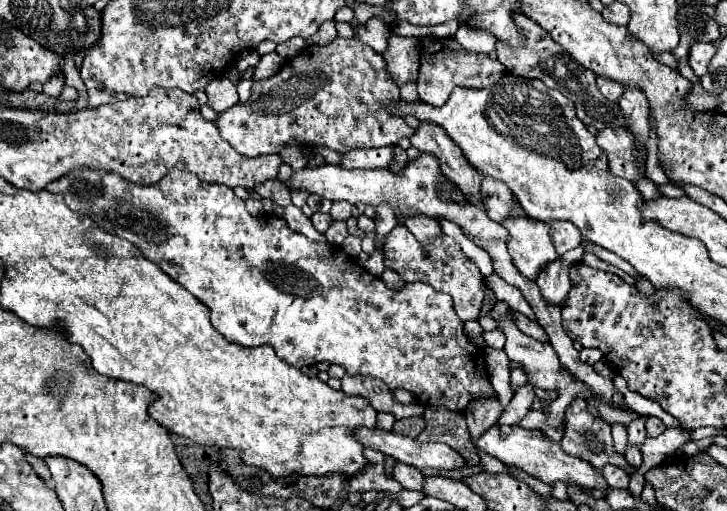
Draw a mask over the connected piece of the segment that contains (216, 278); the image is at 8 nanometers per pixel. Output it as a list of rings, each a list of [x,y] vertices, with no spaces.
[[[76,169],[64,177],[60,177],[58,181],[52,181],[48,187],[48,191],[52,193],[60,193],[64,195],[66,205],[72,211],[80,211],[88,217],[92,217],[92,221],[96,221],[96,225],[100,225],[100,229],[114,233],[122,239],[128,239],[130,243],[134,243],[142,255],[148,261],[154,261],[168,277],[172,277],[178,285],[182,285],[186,291],[190,291],[194,297],[198,297],[204,305],[210,307],[210,319],[212,325],[216,327],[216,331],[220,331],[230,343],[238,343],[244,347],[258,347],[258,345],[272,345],[276,355],[286,361],[288,365],[294,367],[312,366],[320,361],[328,361],[328,363],[336,363],[342,365],[346,369],[348,375],[372,375],[376,379],[382,379],[390,389],[406,389],[410,393],[416,395],[416,399],[420,403],[432,405],[432,407],[446,407],[450,411],[462,413],[470,401],[476,399],[488,399],[494,393],[494,387],[488,379],[486,373],[486,361],[484,361],[484,349],[474,345],[466,335],[464,335],[464,321],[460,321],[460,317],[454,311],[452,305],[452,297],[448,297],[446,293],[440,293],[436,289],[432,289],[428,283],[406,283],[400,291],[392,291],[388,289],[382,279],[374,277],[372,273],[368,273],[364,267],[356,265],[350,261],[348,255],[344,255],[342,249],[334,249],[338,245],[332,243],[314,243],[308,237],[304,237],[302,233],[296,233],[288,227],[288,223],[284,219],[278,219],[274,215],[258,215],[252,217],[246,211],[246,205],[240,197],[234,195],[234,191],[226,185],[214,185],[214,183],[202,183],[196,175],[188,173],[188,171],[178,171],[174,169],[172,173],[168,173],[158,185],[134,185],[130,181],[124,181],[122,177],[118,177],[116,173],[104,173],[104,171],[90,171],[90,169]]]

